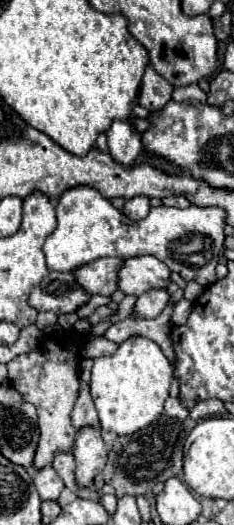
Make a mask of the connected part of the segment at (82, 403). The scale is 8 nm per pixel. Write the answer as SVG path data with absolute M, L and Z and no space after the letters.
M88 385L80 387L80 397L78 397L74 411L72 411L72 425L74 425L76 431L80 431L82 427L94 427L94 429L100 427L98 413L94 409L94 401L90 397Z

